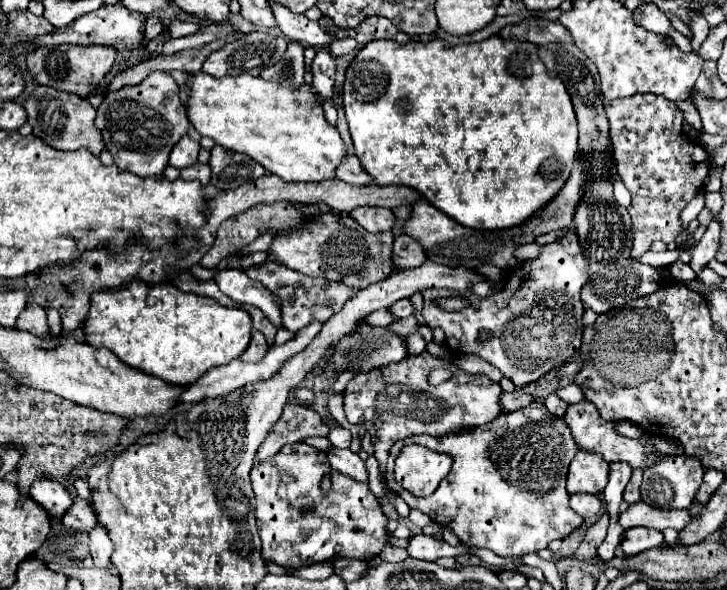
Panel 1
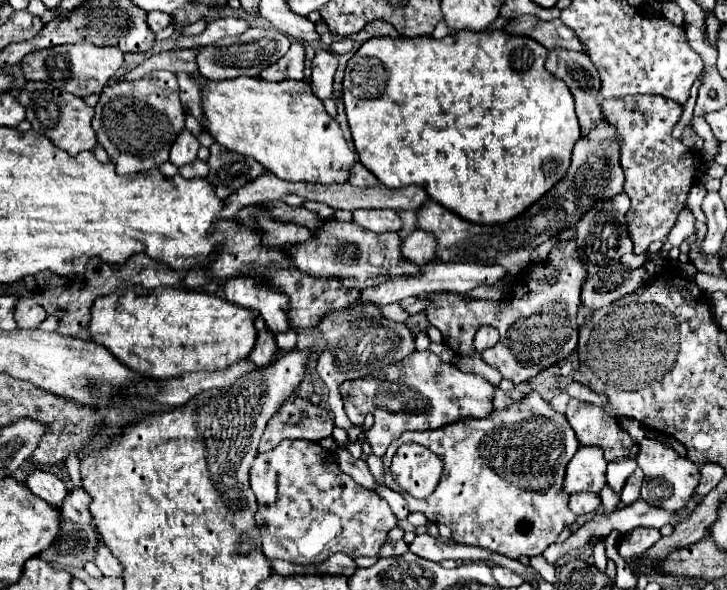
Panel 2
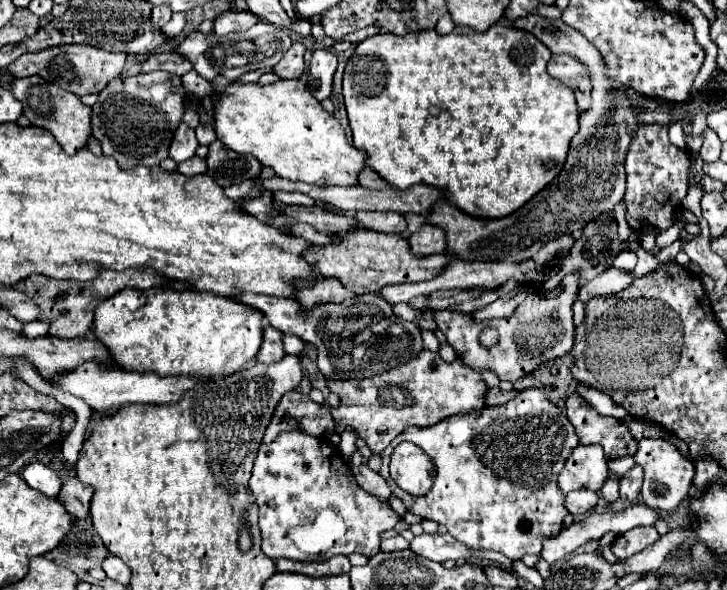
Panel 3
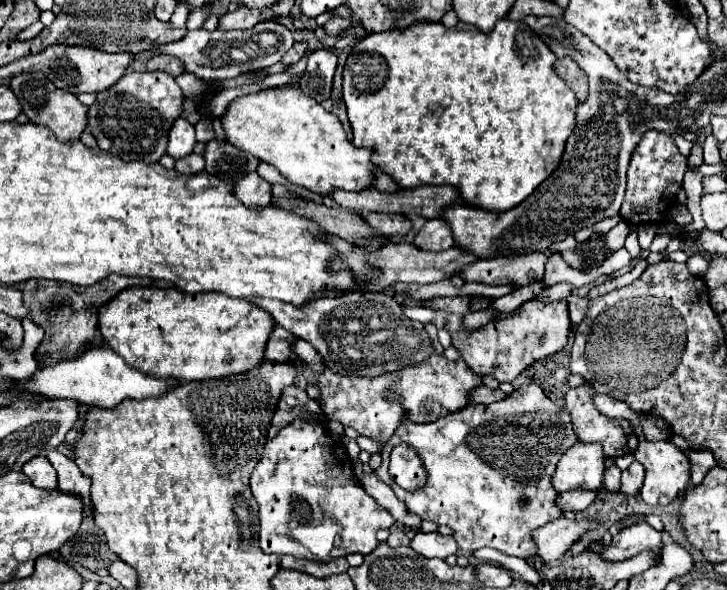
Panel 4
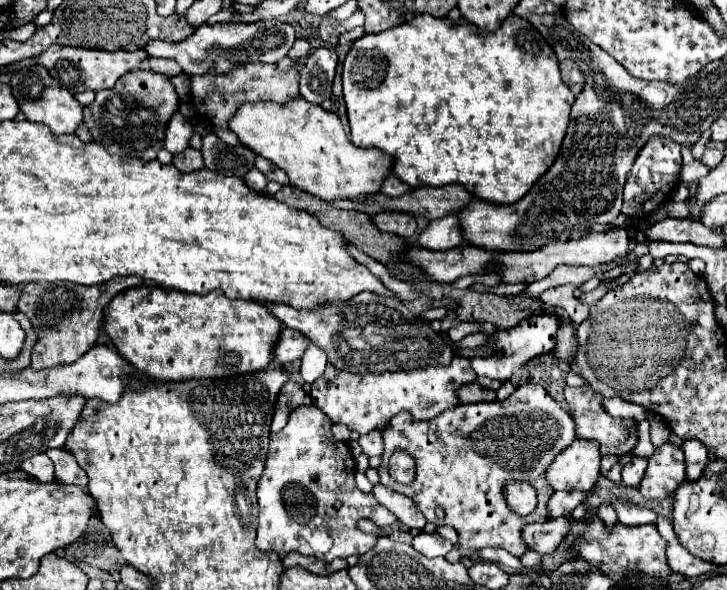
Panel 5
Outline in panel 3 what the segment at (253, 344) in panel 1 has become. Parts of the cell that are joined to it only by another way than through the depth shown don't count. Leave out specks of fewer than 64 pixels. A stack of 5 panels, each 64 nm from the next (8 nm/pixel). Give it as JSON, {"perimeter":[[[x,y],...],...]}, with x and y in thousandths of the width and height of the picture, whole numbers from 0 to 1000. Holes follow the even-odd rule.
{"perimeter":[[[363,553],[363,566],[360,566],[360,586],[355,593],[352,610],[360,617],[374,617],[380,610],[391,607],[391,590],[388,590],[388,563],[380,563],[380,556],[374,553]]]}

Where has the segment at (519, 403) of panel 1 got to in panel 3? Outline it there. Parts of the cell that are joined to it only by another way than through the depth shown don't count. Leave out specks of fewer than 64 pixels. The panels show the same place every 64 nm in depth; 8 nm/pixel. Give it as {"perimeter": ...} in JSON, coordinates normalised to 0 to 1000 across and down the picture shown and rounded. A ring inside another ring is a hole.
{"perimeter":[[[680,658],[680,661],[671,661],[671,668],[669,668],[669,688],[691,688],[691,685],[696,685],[699,678],[704,678],[710,671],[713,671],[710,661],[691,664],[688,658]]]}

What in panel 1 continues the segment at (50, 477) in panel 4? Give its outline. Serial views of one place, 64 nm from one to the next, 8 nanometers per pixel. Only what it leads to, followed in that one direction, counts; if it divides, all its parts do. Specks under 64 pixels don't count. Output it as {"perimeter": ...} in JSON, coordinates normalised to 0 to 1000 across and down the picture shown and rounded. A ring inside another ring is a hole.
{"perimeter":[[[52,814],[41,834],[44,847],[50,847],[61,864],[74,878],[85,878],[88,868],[99,858],[99,841],[94,831],[77,814]]]}

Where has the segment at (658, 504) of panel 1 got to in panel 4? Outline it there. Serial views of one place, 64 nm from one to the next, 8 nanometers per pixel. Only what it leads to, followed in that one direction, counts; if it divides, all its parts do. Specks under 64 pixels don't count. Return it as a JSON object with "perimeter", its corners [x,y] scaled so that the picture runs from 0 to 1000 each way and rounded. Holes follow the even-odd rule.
{"perimeter":[[[922,746],[913,749],[880,749],[872,776],[889,793],[889,810],[886,810],[886,824],[880,831],[880,841],[889,854],[897,858],[919,858],[924,854],[935,837],[944,834],[946,817],[949,817],[949,783],[946,773],[927,756]]]}

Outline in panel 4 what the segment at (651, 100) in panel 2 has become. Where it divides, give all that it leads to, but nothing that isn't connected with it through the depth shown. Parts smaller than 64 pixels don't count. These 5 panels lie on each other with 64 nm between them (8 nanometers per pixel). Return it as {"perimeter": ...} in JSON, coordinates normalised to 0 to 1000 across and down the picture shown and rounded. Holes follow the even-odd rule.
{"perimeter":[[[891,220],[875,244],[867,281],[864,281],[864,319],[858,332],[858,346],[853,353],[853,366],[867,380],[886,376],[911,376],[916,373],[919,353],[927,346],[933,325],[938,322],[938,302],[944,292],[946,268],[938,264],[927,244],[927,237],[916,224]]]}

